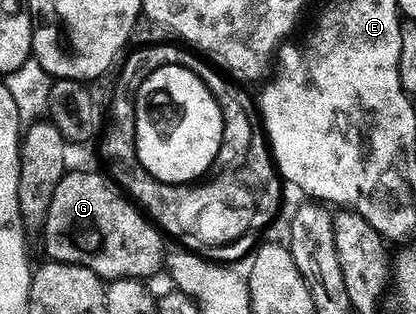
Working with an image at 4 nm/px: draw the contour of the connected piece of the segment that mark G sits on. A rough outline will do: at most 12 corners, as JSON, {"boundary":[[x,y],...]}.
{"boundary":[[68,169],[46,257],[151,280],[164,235],[106,173]]}

